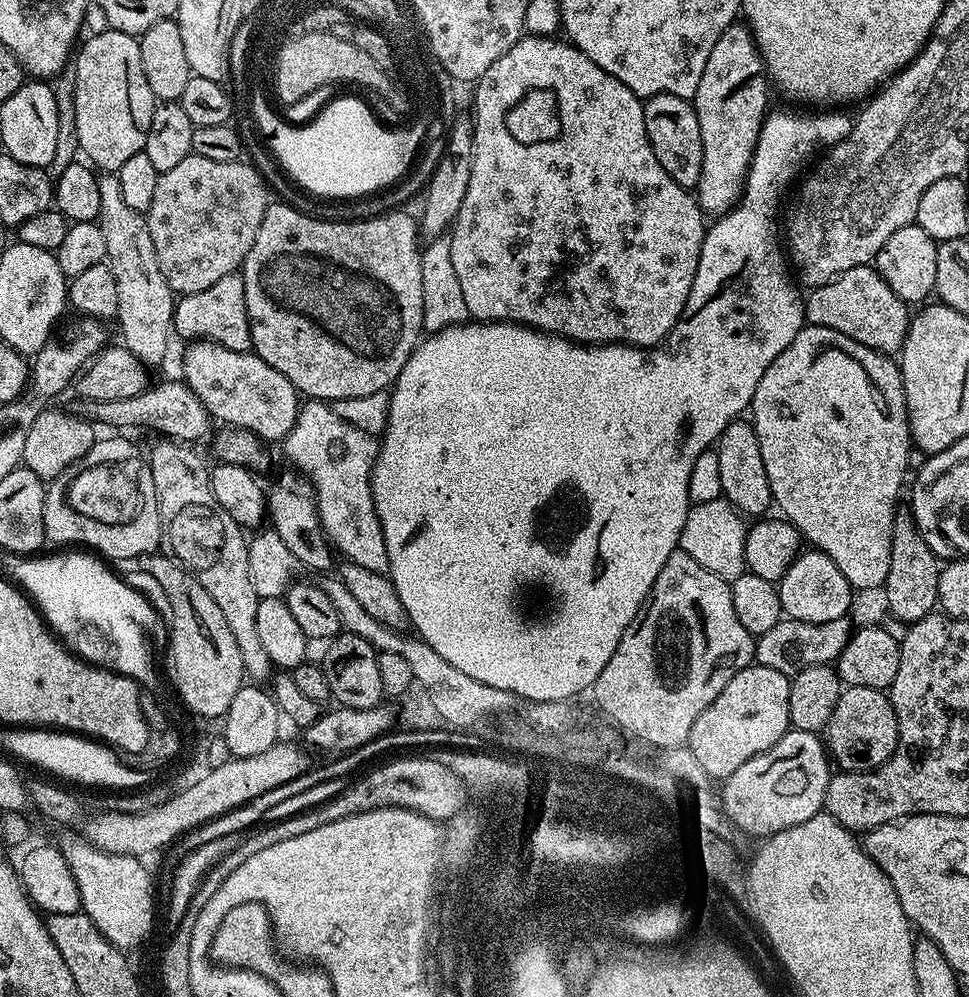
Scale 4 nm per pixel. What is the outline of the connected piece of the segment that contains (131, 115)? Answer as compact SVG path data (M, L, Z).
M104 28L87 38L77 49L72 64L76 74L74 108L79 151L93 167L117 172L123 162L143 151L156 99L143 73L137 37Z

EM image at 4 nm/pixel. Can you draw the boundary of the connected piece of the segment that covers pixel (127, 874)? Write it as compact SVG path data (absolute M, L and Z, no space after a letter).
M80 836L62 837L58 847L70 866L70 874L74 874L74 882L78 882L81 909L114 947L138 947L152 932L152 880L147 870L137 857L105 852Z

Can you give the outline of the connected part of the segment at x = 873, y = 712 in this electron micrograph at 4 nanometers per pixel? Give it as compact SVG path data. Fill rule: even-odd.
M845 687L841 691L826 729L826 748L837 769L870 772L888 761L899 741L900 721L896 709L881 689Z

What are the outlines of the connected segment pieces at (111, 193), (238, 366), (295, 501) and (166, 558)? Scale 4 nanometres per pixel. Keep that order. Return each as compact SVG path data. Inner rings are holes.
M115 174L101 175L96 185L100 203L98 223L106 237L106 263L114 274L114 282L118 282L115 319L120 320L123 347L128 348L141 365L160 364L168 352L168 332L170 336L172 316L176 313L172 287L166 278L162 278L162 270L158 270L158 258L154 254L154 242L150 242L145 213L134 210L124 201L122 186Z
M199 339L189 343L185 348L188 349L184 352L182 379L190 386L190 390L194 390L194 394L198 394L202 406L213 421L221 420L219 422L221 425L250 430L264 442L269 442L268 440L280 442L283 441L286 434L290 434L296 421L296 415L300 412L302 400L296 387L282 374L278 374L278 370L274 370L274 366L262 362L262 358L251 350L235 352L226 346L216 344L213 340Z
M288 470L276 480L276 485L266 492L266 516L270 527L278 534L282 546L294 554L297 565L313 568L316 574L333 571L333 549L330 547L324 528L320 525L320 511L316 509L316 490L307 476L296 470Z
M160 555L140 556L134 561L134 568L160 587L168 603L168 676L190 711L200 716L223 717L246 680L242 655L210 594L171 555Z

